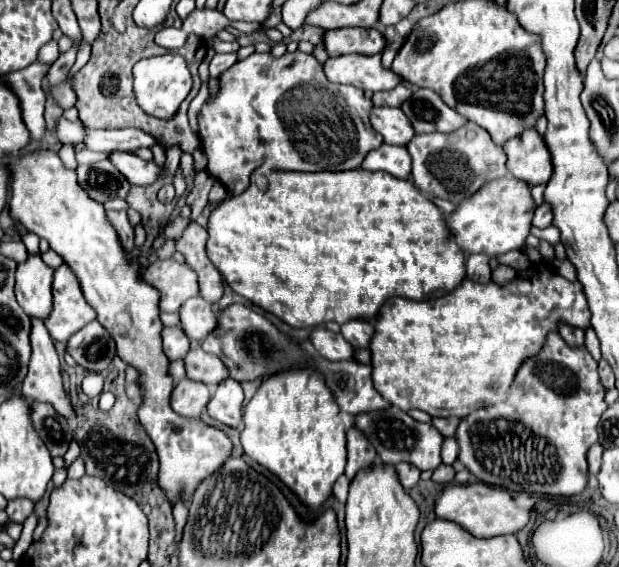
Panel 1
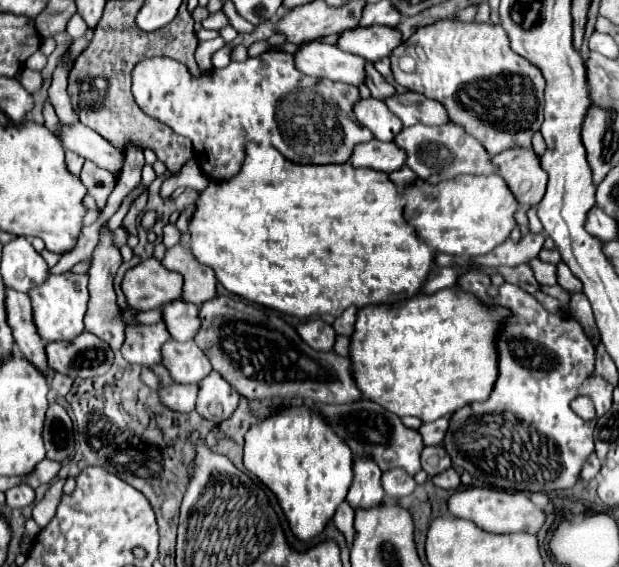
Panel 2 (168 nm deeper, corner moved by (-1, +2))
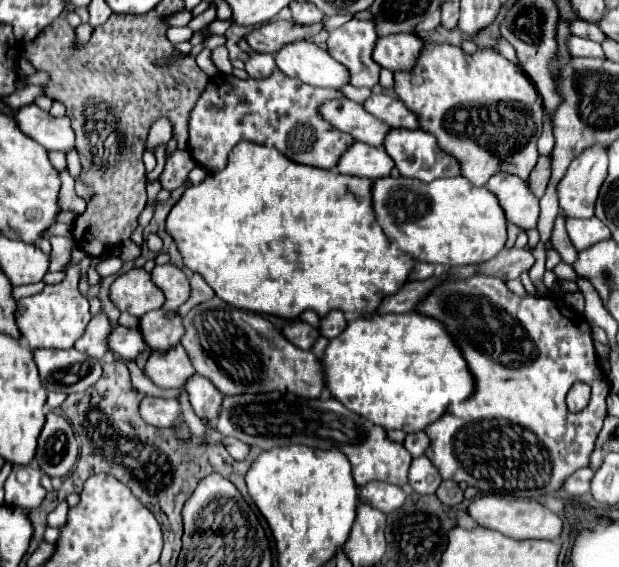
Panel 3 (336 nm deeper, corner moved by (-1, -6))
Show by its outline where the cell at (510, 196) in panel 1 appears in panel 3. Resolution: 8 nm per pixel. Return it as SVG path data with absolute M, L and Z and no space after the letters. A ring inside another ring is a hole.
M403 176L375 180L373 210L397 248L409 252L419 262L443 268L485 262L501 252L507 242L507 218L497 196L485 186L473 186L463 176L429 184L405 180Z

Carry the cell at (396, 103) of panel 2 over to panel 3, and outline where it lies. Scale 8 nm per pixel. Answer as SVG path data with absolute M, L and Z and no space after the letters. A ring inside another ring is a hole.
M371 94L363 104L373 116L379 116L379 120L387 122L391 128L419 128L419 118L413 116L413 112L397 98L391 98L387 94Z

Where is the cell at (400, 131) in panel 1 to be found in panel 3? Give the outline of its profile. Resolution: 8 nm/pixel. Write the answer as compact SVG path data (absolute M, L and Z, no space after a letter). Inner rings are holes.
M347 98L329 100L325 106L321 106L321 116L325 116L325 120L329 120L329 124L341 132L349 132L355 140L377 148L383 146L383 140L391 130L389 124L381 122L361 104Z

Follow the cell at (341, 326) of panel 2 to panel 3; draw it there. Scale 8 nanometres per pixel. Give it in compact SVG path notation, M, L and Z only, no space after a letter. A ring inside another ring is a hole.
M329 312L329 316L321 318L321 336L325 338L337 338L347 328L347 318L343 312Z

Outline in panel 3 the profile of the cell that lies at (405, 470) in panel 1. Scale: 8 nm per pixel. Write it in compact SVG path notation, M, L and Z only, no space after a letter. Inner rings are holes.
M375 480L373 484L365 484L359 492L359 498L363 502L369 502L371 506L379 508L381 512L389 514L397 508L401 508L407 500L407 494L399 488L399 486L393 486L393 484L385 484L385 482L379 482Z

